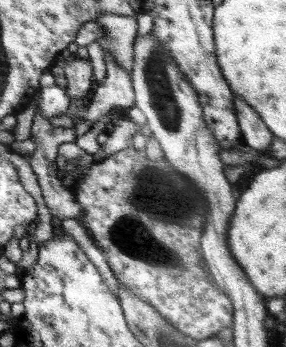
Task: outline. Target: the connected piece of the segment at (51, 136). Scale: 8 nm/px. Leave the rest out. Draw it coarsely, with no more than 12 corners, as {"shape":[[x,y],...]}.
{"shape":[[38,109],[28,160],[53,218],[79,218],[79,202],[61,183],[59,145],[75,129],[53,127]]}

